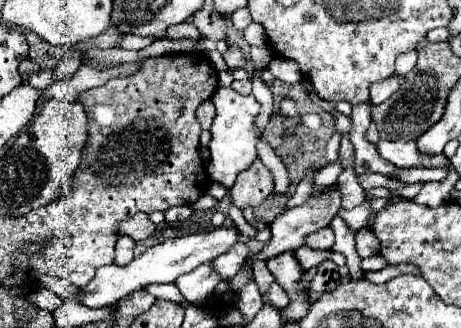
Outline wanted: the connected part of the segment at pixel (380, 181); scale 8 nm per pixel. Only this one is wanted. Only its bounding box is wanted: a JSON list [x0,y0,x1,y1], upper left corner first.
[358,173,402,191]

